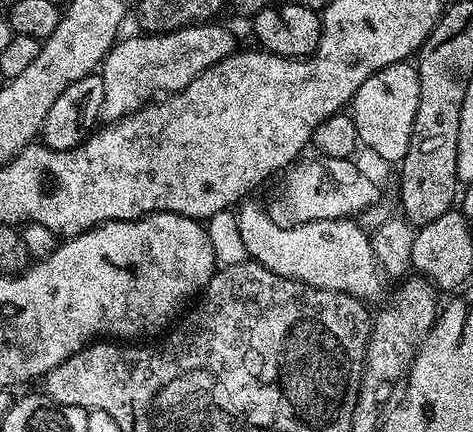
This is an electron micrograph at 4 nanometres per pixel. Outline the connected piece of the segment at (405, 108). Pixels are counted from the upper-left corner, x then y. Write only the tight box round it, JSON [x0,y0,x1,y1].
[350,61,418,165]

